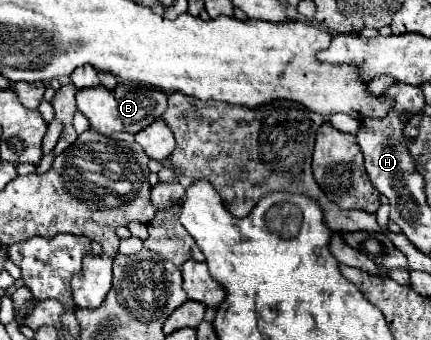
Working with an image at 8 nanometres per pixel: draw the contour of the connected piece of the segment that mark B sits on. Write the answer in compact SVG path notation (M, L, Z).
M118 83L118 87L114 89L106 89L104 85L98 85L90 89L80 89L76 93L78 111L82 111L90 121L90 127L102 135L110 135L118 131L126 131L126 133L142 131L144 127L148 127L150 123L162 117L162 113L166 111L166 99L168 99L166 93L156 87L126 85L126 83Z

